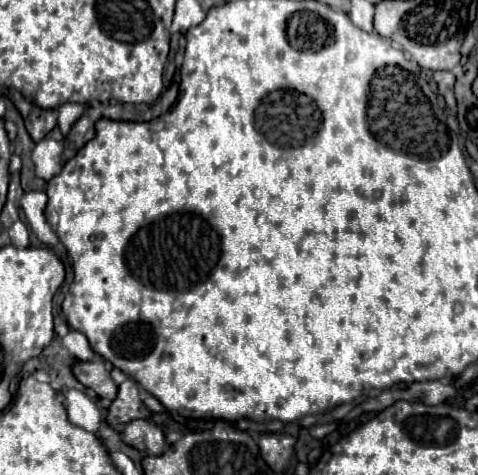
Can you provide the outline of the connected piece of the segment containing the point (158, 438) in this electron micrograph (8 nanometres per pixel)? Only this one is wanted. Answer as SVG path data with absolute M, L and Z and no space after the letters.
M135 420L129 422L123 430L123 440L135 450L147 452L151 456L163 454L165 452L165 438L159 426L147 420Z

